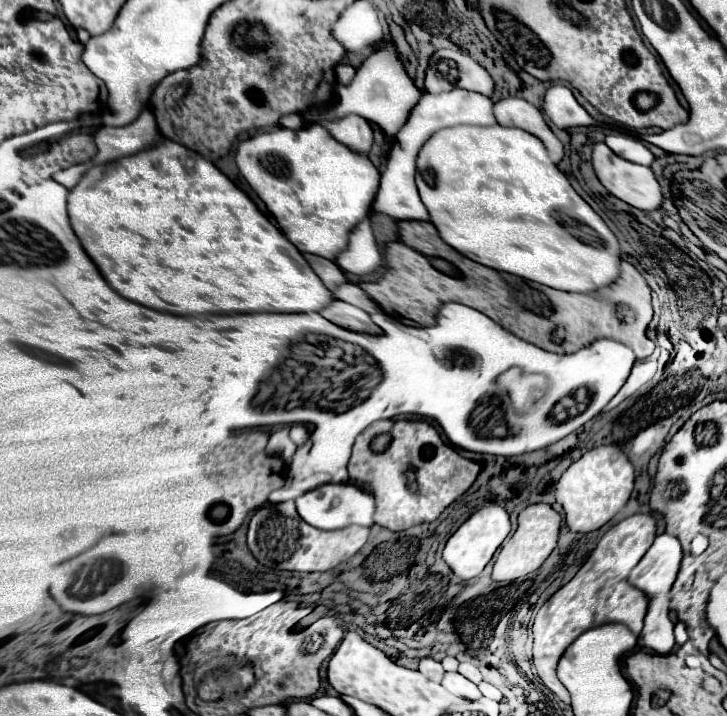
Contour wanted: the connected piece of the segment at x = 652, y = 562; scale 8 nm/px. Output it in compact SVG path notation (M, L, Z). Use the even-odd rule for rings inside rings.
M662 533L654 539L652 547L646 551L642 561L630 573L630 583L634 587L638 587L640 591L644 591L646 597L648 597L648 611L646 611L646 617L644 617L642 633L638 635L638 645L650 647L656 653L670 653L676 645L674 633L672 633L674 623L668 617L668 613L670 613L668 603L670 603L670 589L672 589L672 585L676 581L676 575L680 571L680 561L682 561L680 541L672 535L668 535L668 533Z

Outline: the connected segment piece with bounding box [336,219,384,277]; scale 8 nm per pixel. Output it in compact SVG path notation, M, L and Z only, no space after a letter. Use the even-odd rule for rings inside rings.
M364 219L350 233L350 245L338 255L336 263L358 277L366 277L384 267L384 255L378 255L378 245L370 245L370 219Z

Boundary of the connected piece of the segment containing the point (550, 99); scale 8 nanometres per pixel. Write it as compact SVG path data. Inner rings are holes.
M552 85L544 97L544 109L552 123L560 129L568 127L588 127L588 113L576 101L572 91L566 85Z

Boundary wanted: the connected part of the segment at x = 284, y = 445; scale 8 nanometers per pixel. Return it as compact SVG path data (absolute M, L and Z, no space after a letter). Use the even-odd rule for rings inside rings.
M278 429L276 433L270 435L270 441L268 441L268 453L276 453L276 455L282 455L284 461L290 461L290 457L294 455L296 451L296 445L292 443L292 439L288 437L288 429Z

